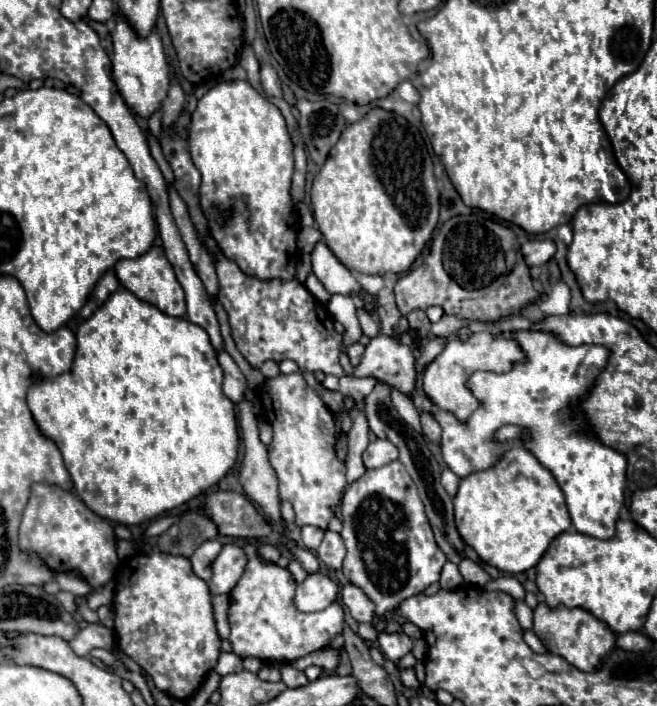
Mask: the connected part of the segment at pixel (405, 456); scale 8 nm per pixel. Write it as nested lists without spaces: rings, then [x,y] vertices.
[[[376,386],[376,390],[372,390],[372,394],[366,398],[366,418],[368,418],[368,426],[370,430],[378,436],[378,438],[384,438],[384,440],[390,440],[400,456],[398,460],[406,466],[412,482],[416,484],[418,488],[418,494],[426,506],[426,516],[430,520],[430,526],[432,526],[432,532],[434,532],[434,538],[436,538],[436,544],[438,548],[446,554],[446,558],[454,564],[460,564],[460,560],[466,556],[464,554],[464,542],[456,530],[456,524],[454,524],[454,506],[452,506],[452,498],[446,494],[446,490],[440,486],[440,464],[436,462],[436,458],[432,456],[432,452],[428,450],[426,446],[426,440],[420,432],[412,430],[410,432],[410,426],[400,418],[398,410],[392,406],[392,402],[388,402],[388,390],[384,390],[384,386]]]

